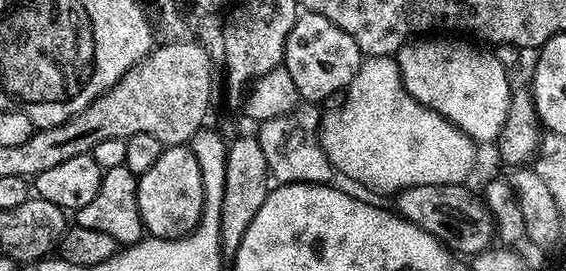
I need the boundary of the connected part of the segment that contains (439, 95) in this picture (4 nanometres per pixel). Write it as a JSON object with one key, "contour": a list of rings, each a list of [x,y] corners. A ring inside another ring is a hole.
{"contour":[[[418,38],[398,51],[398,69],[413,100],[452,121],[471,140],[494,142],[502,135],[512,107],[510,76],[496,57],[473,46],[478,47],[462,38]]]}

